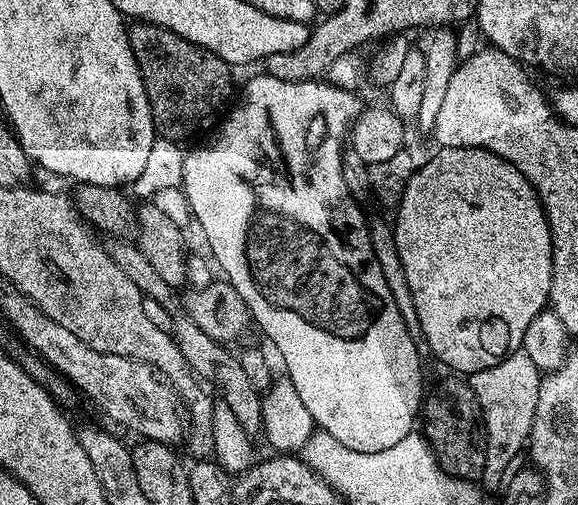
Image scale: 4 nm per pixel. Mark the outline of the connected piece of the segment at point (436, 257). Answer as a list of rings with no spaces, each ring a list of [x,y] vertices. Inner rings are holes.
[[[441,148],[425,164],[421,163],[410,178],[406,190],[402,194],[394,215],[394,231],[398,242],[398,258],[402,258],[402,270],[406,270],[406,282],[410,282],[410,294],[414,294],[414,310],[418,310],[420,336],[428,343],[428,348],[456,374],[471,374],[478,370],[486,370],[490,366],[498,366],[502,358],[512,352],[521,351],[526,334],[526,326],[534,322],[539,312],[549,307],[552,276],[552,231],[544,213],[542,202],[534,190],[534,186],[510,162],[506,162],[498,154],[486,151],[485,148]]]

